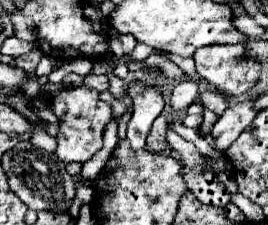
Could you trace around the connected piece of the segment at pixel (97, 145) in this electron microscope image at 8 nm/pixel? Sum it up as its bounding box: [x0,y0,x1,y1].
[52,86,112,164]

